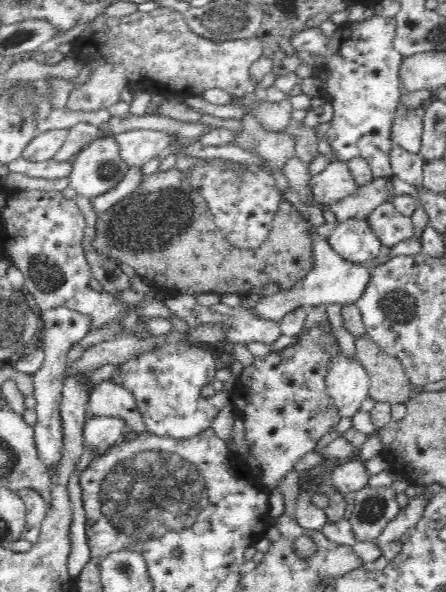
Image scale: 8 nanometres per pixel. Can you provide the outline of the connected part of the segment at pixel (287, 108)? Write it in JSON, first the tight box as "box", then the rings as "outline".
{"box":[242,95,292,130],"outline":[[[289,95],[280,102],[271,103],[266,100],[264,103],[253,103],[246,109],[242,107],[244,112],[250,112],[260,118],[267,130],[286,130],[287,124],[292,120],[292,109]]]}

